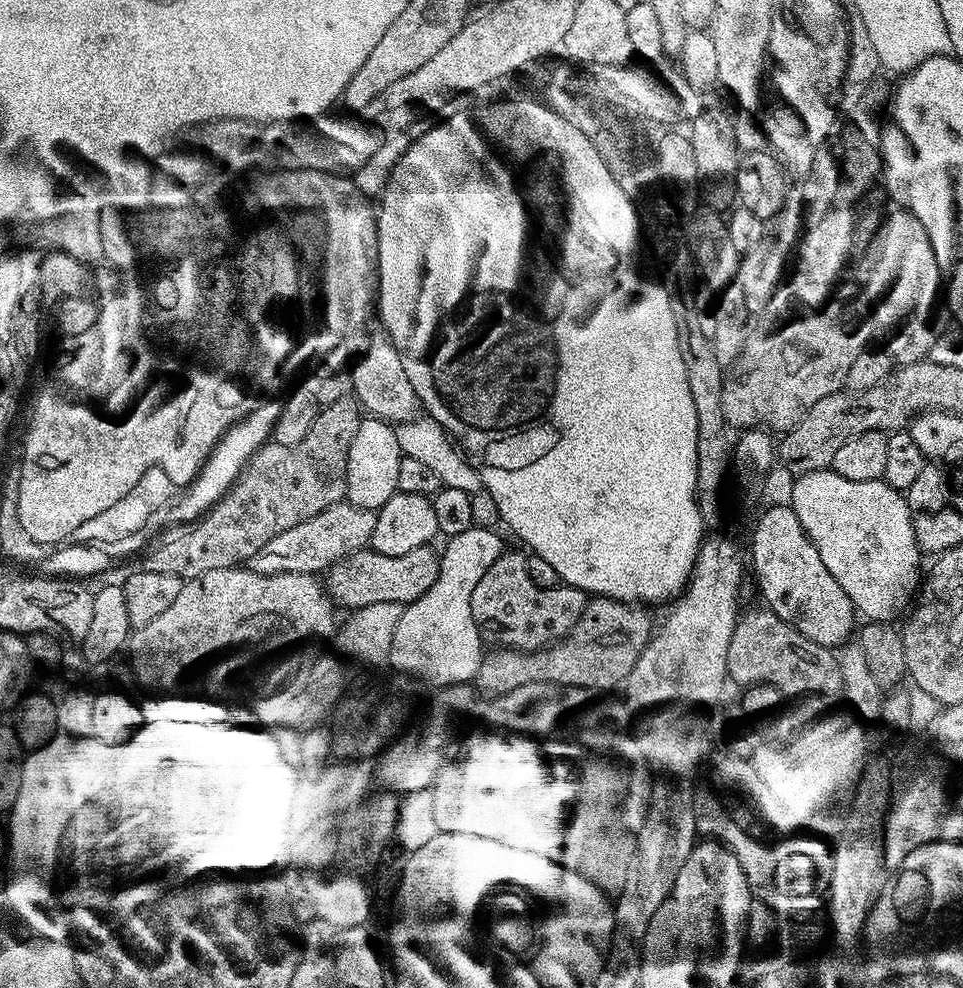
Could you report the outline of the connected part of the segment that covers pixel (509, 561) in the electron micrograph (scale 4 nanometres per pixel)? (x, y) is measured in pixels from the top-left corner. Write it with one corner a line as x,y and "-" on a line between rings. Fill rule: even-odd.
505,550
498,562
482,574
478,586
474,586
470,606
474,610
474,622
489,641
496,640
492,642
505,648
537,652
561,640
576,625
589,597
580,588
538,586
538,582
530,578
528,556
520,552

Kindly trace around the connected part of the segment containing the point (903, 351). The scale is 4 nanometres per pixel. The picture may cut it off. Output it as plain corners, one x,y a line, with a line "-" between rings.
892,210
889,216
881,219
870,242
855,261
855,268
857,282
876,303
871,323
884,331
888,355
900,366
925,359
938,335
932,319
936,316
936,299
942,296
942,273
922,222
918,222
914,214

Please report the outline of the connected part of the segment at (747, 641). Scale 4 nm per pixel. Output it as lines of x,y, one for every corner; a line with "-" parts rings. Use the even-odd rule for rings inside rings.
759,606
753,612
748,612
739,617
734,626
734,634
730,638
730,650
726,650
726,666
728,667
729,681
734,685
747,686
750,684
769,684
779,690
781,697
803,698
811,694
823,694
832,698
844,687
842,670
840,669
839,655
833,649
822,646
810,638
797,632
793,624
778,618
771,608

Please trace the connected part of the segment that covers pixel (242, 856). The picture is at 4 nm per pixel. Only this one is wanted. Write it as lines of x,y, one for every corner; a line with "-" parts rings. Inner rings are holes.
152,718
141,724
139,730
124,744
98,742
90,736
65,736
57,734
51,740
47,740
42,747
31,749
23,757
20,765
20,785
16,791
16,800
11,806
10,815
7,817
7,819
9,818
8,840
12,843
12,873
8,876
6,897
7,907
10,909
11,914
13,912
32,931
29,933
35,934
41,940
53,940
63,944
77,942
76,940
84,940
80,942
104,942
111,937
108,935
112,932
112,923
115,920
124,920
131,912
138,911
137,913
139,913
145,906
150,906
169,890
175,889
185,882
195,881
205,874
272,874
277,870
289,867
293,863
292,851
295,850
296,843
300,840
300,835
306,832
306,782
303,781
300,738
301,733
295,732
293,728
283,726
269,726
266,728
203,728
202,726
193,726
190,722
170,722
169,720

